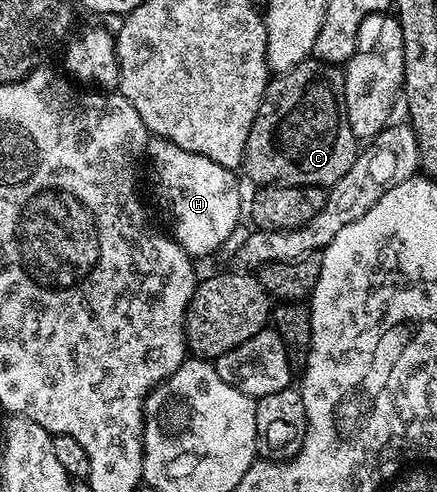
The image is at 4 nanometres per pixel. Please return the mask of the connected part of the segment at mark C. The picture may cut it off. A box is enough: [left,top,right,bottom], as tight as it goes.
[243,57,359,189]

